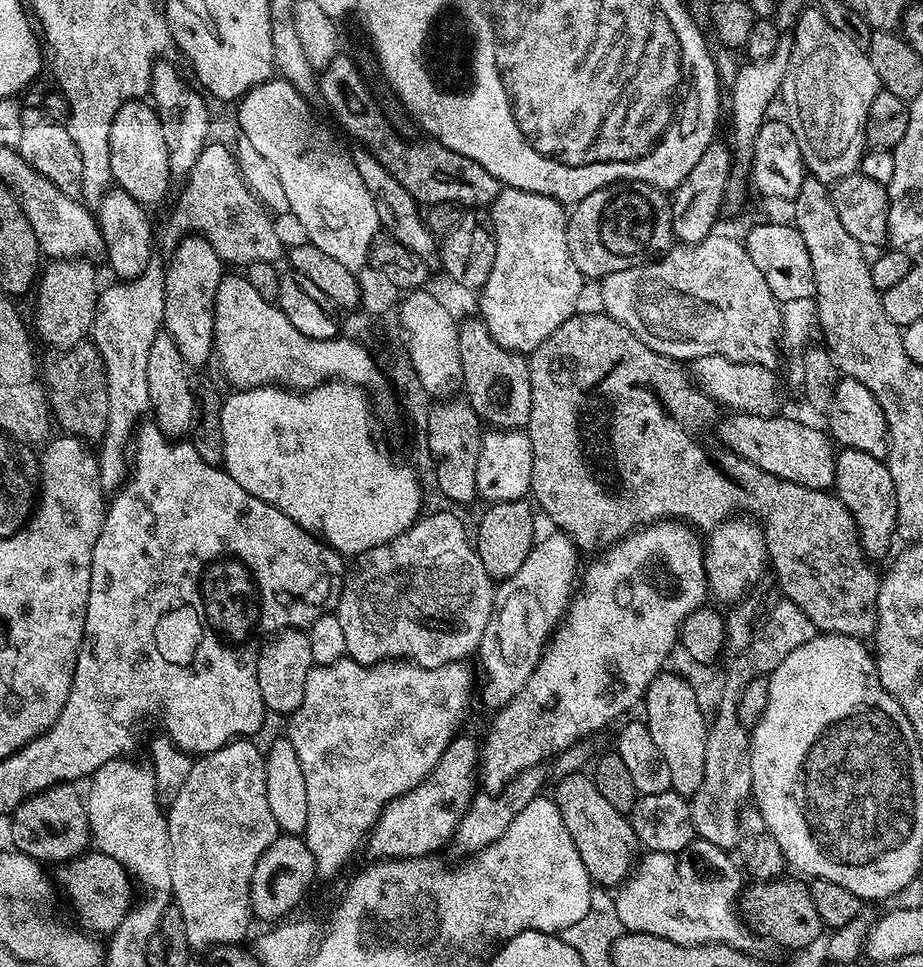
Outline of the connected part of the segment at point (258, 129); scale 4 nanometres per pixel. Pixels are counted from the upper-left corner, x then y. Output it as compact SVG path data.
M273 78L262 84L255 84L252 89L238 101L240 109L236 112L236 120L240 123L240 132L248 139L248 144L276 171L276 180L284 191L284 200L290 211L296 215L298 223L304 227L307 243L318 246L322 254L330 254L342 266L353 270L368 260L368 251L376 240L376 232L381 231L380 219L372 191L362 182L358 174L358 166L354 166L352 153L336 141L336 136L328 128L323 128L318 121L312 120L312 112L308 109L309 101L300 95L290 82Z

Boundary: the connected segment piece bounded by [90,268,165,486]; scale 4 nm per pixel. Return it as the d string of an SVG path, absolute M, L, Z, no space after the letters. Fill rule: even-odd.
M156 268L134 280L113 283L105 292L103 289L99 293L90 333L91 343L96 345L104 359L108 383L108 429L99 445L100 452L98 448L100 483L104 486L124 483L130 468L130 460L126 455L130 441L150 408L146 361L150 358L150 346L154 338L162 331L165 301L164 289L160 287L160 272L156 272Z

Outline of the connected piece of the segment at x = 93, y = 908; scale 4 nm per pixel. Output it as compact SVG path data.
M85 851L83 856L75 856L73 860L63 861L55 869L55 872L55 883L58 885L59 891L61 888L65 898L72 903L73 910L80 912L85 908L89 918L96 924L102 923L103 920L118 922L134 907L134 899L132 900L133 877L128 875L122 862L114 862L114 858L110 858L104 852Z

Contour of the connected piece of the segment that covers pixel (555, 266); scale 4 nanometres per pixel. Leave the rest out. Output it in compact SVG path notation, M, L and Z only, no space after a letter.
M505 187L490 215L496 232L494 267L478 290L478 316L498 346L530 354L545 338L559 333L568 316L577 315L576 303L584 292L586 277L574 266L566 242L569 213L559 200Z

